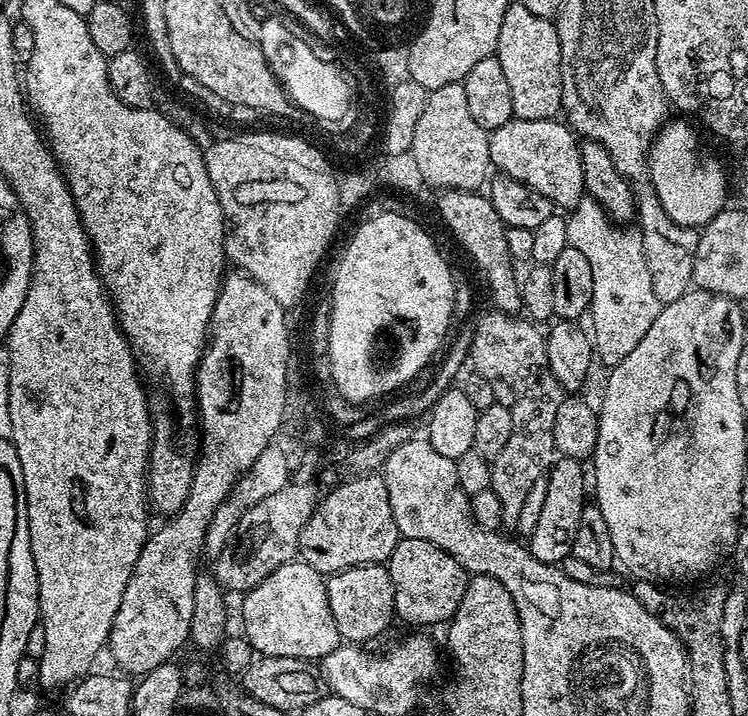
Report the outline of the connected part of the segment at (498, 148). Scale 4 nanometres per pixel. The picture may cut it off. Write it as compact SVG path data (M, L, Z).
M508 120L506 126L498 126L489 135L489 158L497 173L530 186L530 190L542 194L557 209L571 210L586 196L582 158L577 133L567 123L558 121Z

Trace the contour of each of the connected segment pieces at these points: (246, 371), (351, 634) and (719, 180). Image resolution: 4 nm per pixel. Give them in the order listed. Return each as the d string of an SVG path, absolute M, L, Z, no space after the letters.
M232 274L225 275L224 283L220 285L220 293L218 294L216 305L212 311L210 339L204 349L204 355L200 357L200 367L196 369L194 404L198 412L200 408L200 424L204 427L204 445L200 448L200 460L198 456L192 469L192 485L188 491L188 497L184 505L182 505L177 512L171 513L171 515L165 519L168 521L166 521L157 532L155 529L155 531L149 535L147 542L142 546L142 554L138 554L138 562L130 574L130 582L126 582L126 590L122 590L122 602L118 606L118 614L114 614L114 622L108 635L107 651L109 653L112 651L113 658L125 668L121 669L132 678L144 676L150 670L154 670L154 666L162 666L163 664L169 663L169 661L173 659L172 655L174 655L183 644L187 645L189 643L190 618L194 618L194 582L196 581L196 573L201 567L200 551L205 551L210 522L214 518L214 514L220 509L220 505L228 499L228 495L231 494L237 482L240 481L241 476L247 472L250 466L254 466L258 454L262 454L262 450L266 450L266 446L273 443L281 431L283 407L286 404L287 394L286 364L290 353L290 347L288 347L288 320L284 317L287 316L286 310L281 304L274 302L270 290L266 290L257 280L252 280L243 274L235 275L236 276L232 276Z
M384 564L354 566L345 572L329 575L326 583L330 614L334 614L334 626L338 626L341 641L364 646L368 644L367 640L378 639L391 626L396 616L394 582L390 582Z
M684 118L669 119L661 128L660 133L652 144L652 151L648 154L647 175L652 176L652 188L656 191L656 200L660 203L660 208L676 224L681 224L684 228L699 229L701 226L710 223L713 218L724 211L729 203L730 196L730 176L724 173L724 168L708 152L700 149L700 140L696 137L696 132L691 128L689 121Z

